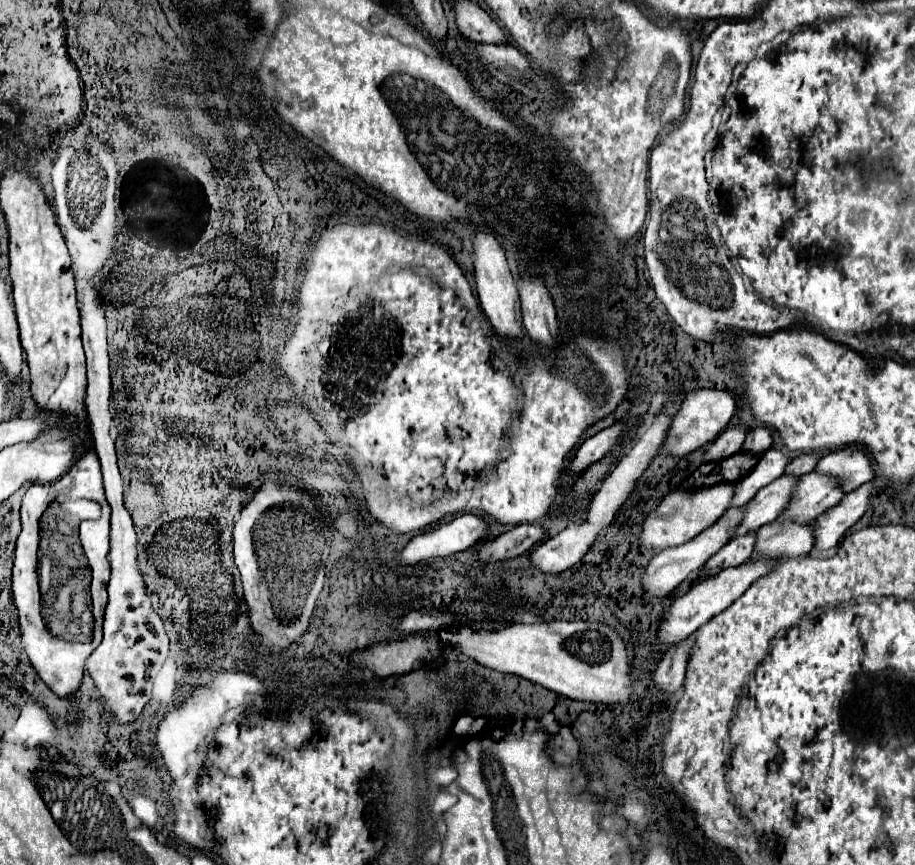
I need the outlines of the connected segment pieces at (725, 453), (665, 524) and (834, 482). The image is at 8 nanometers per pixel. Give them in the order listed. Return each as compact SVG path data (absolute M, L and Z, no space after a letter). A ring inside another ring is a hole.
M729 428L725 430L713 446L707 450L707 460L719 460L719 458L729 458L737 452L741 452L743 442L745 442L747 430L745 428Z
M723 482L707 488L695 488L695 490L675 490L663 498L659 508L651 512L643 524L641 540L649 550L663 550L675 544L685 544L687 540L695 538L697 532L705 530L705 526L711 526L721 518L721 514L731 506L735 494L735 484Z
M809 472L801 476L801 486L793 496L793 506L781 514L781 518L793 518L795 522L809 522L843 500L845 492L841 480L831 474Z

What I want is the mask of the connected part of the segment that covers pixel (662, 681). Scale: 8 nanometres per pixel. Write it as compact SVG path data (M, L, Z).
M693 634L685 640L681 640L677 646L669 648L657 670L655 670L655 684L665 690L665 692L677 692L681 686L683 686L683 680L685 680L685 670L687 670L687 662L689 662L689 654L691 654L691 648L693 648Z

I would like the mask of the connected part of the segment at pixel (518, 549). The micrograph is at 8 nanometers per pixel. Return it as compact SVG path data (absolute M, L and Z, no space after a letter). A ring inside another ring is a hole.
M519 524L509 532L487 540L479 548L479 558L485 562L515 558L523 552L529 552L537 542L547 538L547 530L539 524Z

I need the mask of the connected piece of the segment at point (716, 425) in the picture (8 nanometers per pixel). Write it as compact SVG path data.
M703 388L703 390L695 390L695 392L685 394L681 408L671 422L665 444L661 446L661 452L669 452L669 454L677 454L677 456L693 452L695 448L713 440L729 424L729 420L735 416L735 412L737 412L737 402L725 390Z

